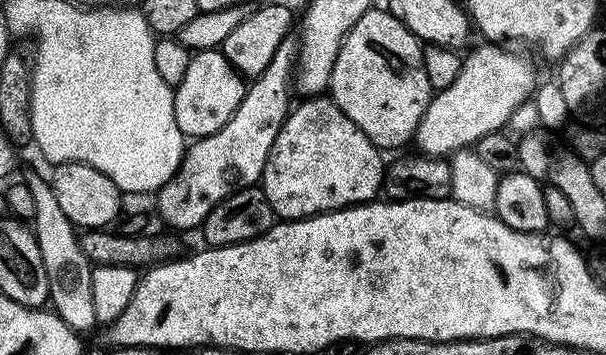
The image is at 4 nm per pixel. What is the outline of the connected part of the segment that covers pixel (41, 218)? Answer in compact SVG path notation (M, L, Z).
M33 169L27 170L21 179L29 187L29 191L32 191L33 203L36 204L31 227L41 250L46 278L49 279L48 302L65 325L75 332L85 333L85 330L95 327L97 323L92 301L93 266L81 251L76 228L65 215L65 211L58 206L56 193L53 192L50 182Z

